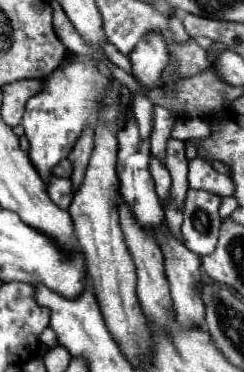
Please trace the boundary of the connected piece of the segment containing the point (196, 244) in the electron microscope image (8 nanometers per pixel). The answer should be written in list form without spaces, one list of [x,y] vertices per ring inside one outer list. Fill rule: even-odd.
[[[188,190],[180,232],[186,248],[198,256],[206,256],[216,248],[218,230],[222,224],[218,208],[220,196],[204,190]]]

